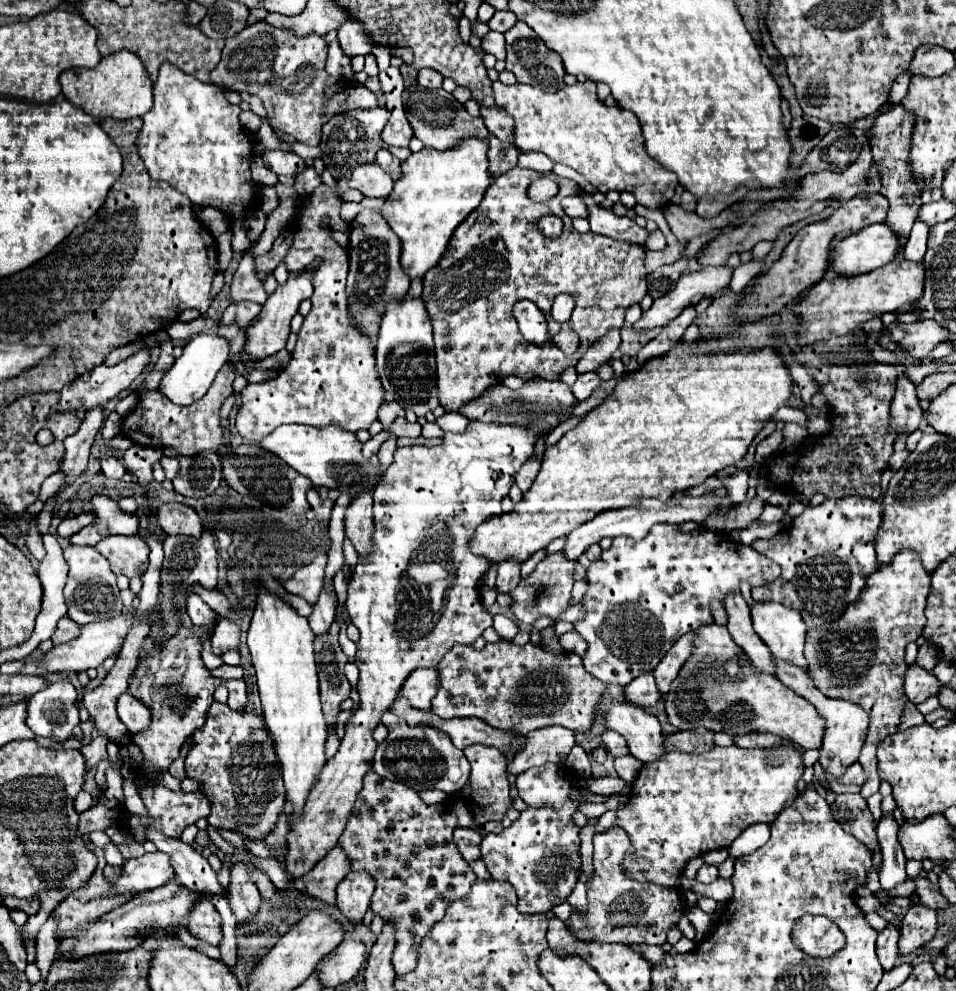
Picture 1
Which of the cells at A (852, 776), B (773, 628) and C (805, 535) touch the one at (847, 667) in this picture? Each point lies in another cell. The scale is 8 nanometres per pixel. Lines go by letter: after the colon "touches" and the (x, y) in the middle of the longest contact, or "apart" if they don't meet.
A: touches (863, 771)
B: touches (803, 650)
C: touches (849, 604)

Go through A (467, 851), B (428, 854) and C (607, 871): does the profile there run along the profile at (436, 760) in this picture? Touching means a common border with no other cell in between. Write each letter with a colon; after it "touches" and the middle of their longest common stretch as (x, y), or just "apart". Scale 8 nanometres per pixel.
A: apart
B: touches (394, 781)
C: apart

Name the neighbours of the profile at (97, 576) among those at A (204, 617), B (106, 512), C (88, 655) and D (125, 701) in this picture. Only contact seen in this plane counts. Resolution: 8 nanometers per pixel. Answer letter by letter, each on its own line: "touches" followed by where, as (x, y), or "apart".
A: apart
B: touches (80, 544)
C: touches (101, 619)
D: apart

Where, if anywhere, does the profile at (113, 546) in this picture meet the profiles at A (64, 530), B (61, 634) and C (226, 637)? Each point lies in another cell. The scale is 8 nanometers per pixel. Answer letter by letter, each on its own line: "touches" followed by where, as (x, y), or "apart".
A: apart
B: apart
C: apart

